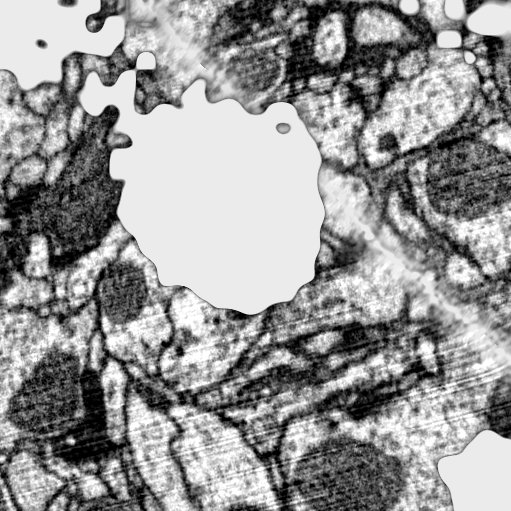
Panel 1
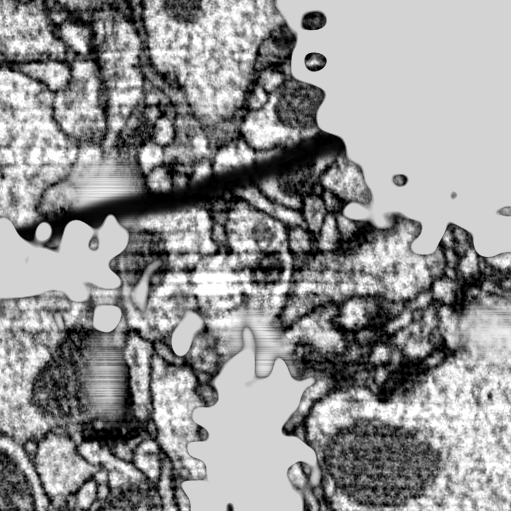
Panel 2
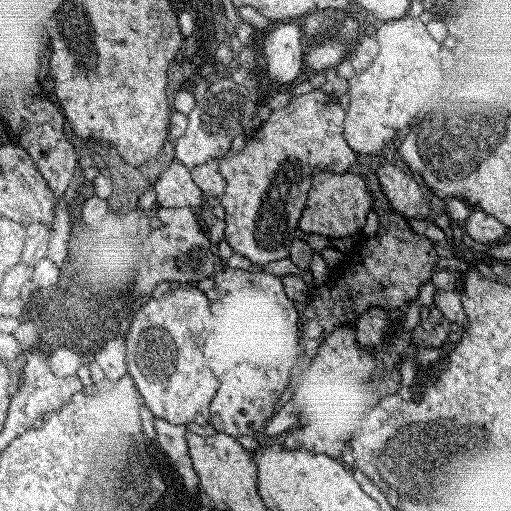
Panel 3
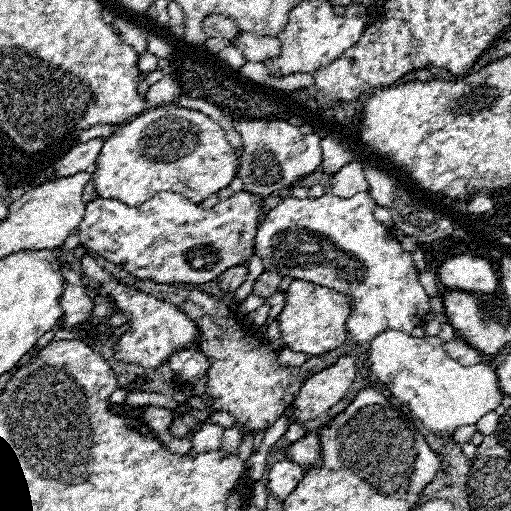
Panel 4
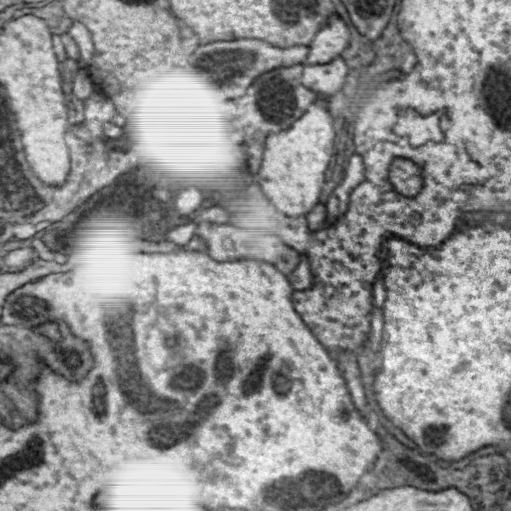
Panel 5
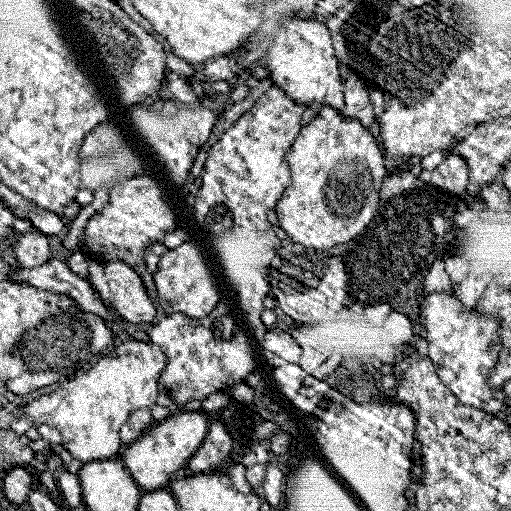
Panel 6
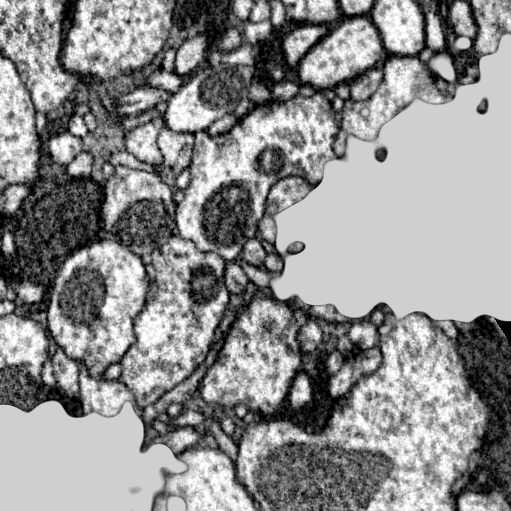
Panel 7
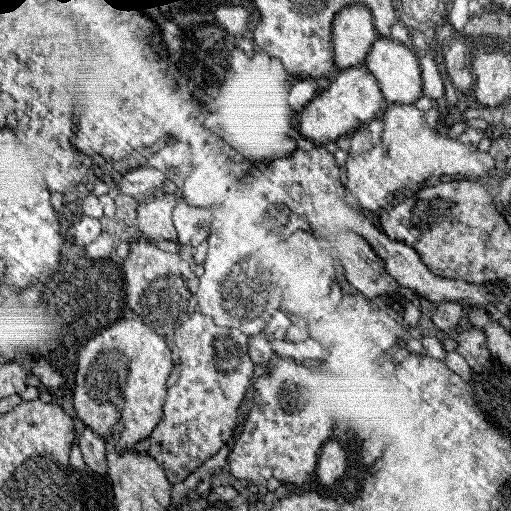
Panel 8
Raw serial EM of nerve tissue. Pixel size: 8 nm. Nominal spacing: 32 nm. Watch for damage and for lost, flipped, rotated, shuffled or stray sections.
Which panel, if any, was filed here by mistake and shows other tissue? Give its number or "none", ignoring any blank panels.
5

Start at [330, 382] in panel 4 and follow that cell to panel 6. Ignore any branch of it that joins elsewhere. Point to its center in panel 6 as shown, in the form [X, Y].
[114, 281]

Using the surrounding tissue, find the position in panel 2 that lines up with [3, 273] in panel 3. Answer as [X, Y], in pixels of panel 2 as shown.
[42, 187]

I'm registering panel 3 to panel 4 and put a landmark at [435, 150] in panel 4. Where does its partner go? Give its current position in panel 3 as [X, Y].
[125, 66]

